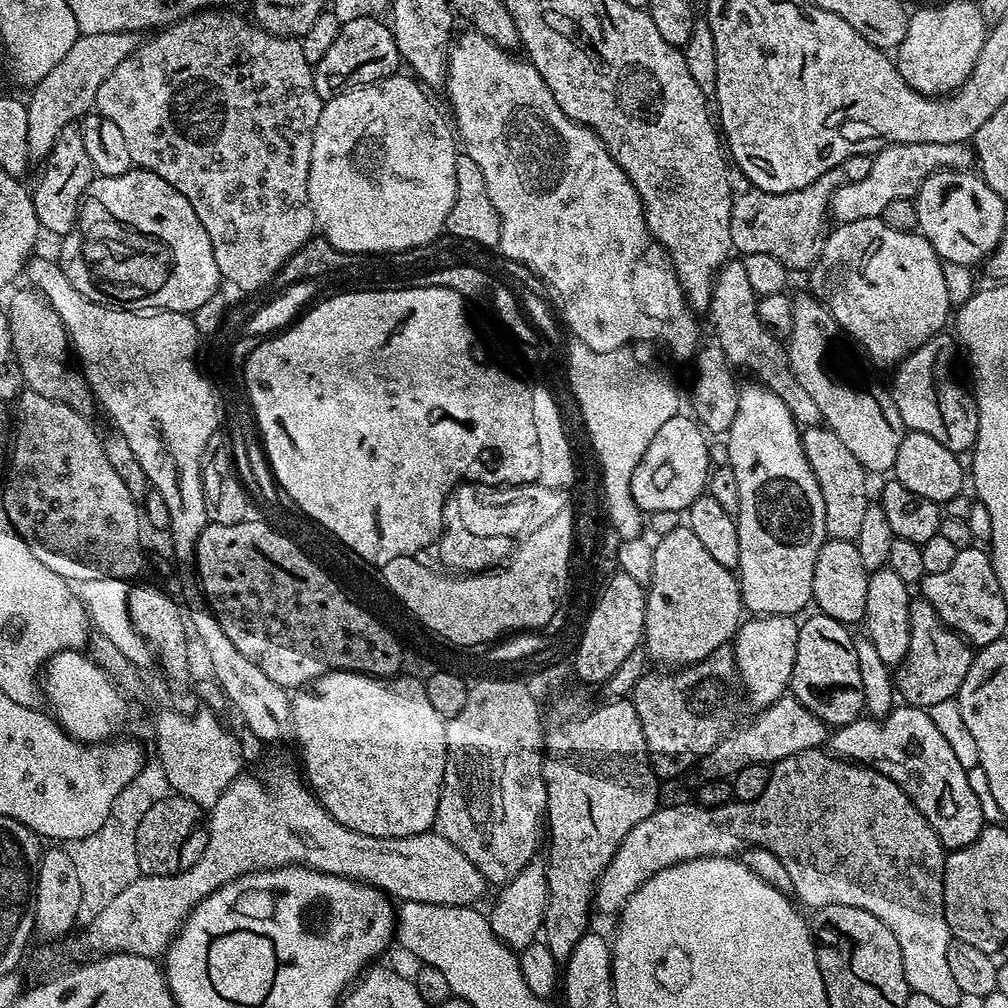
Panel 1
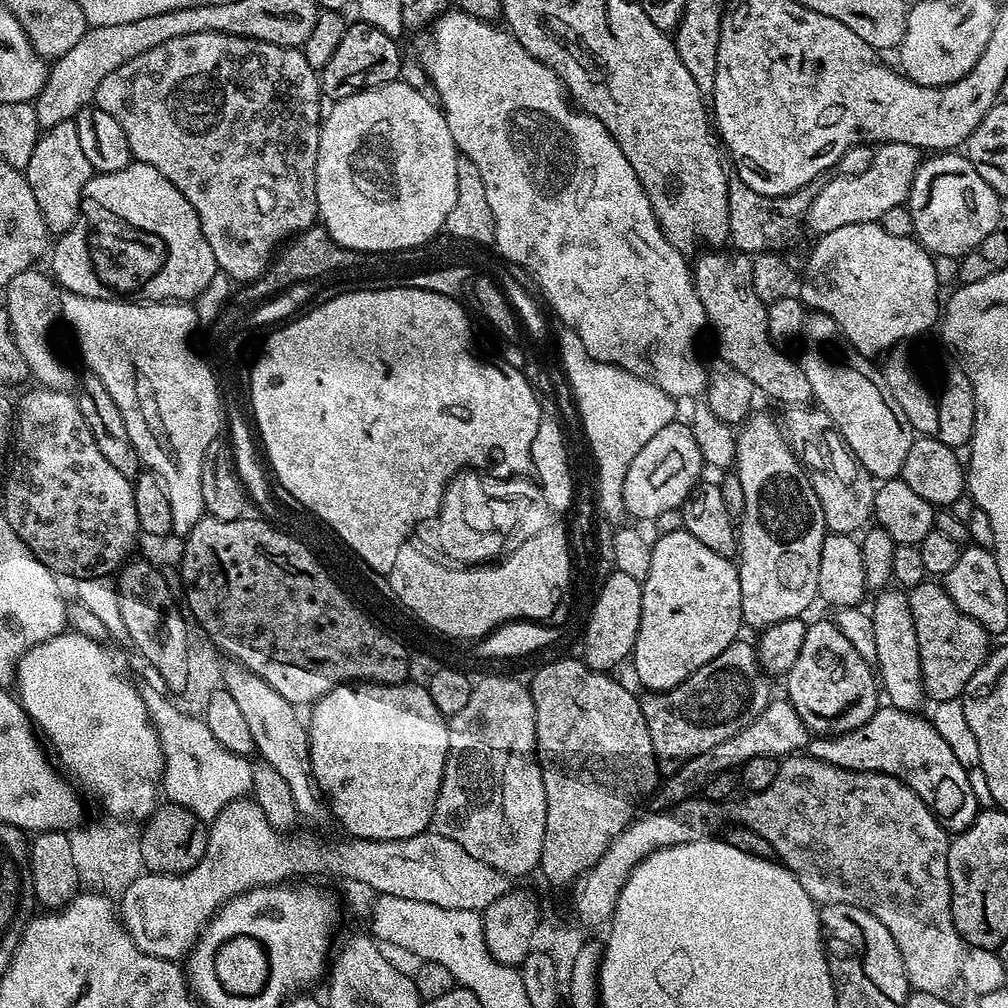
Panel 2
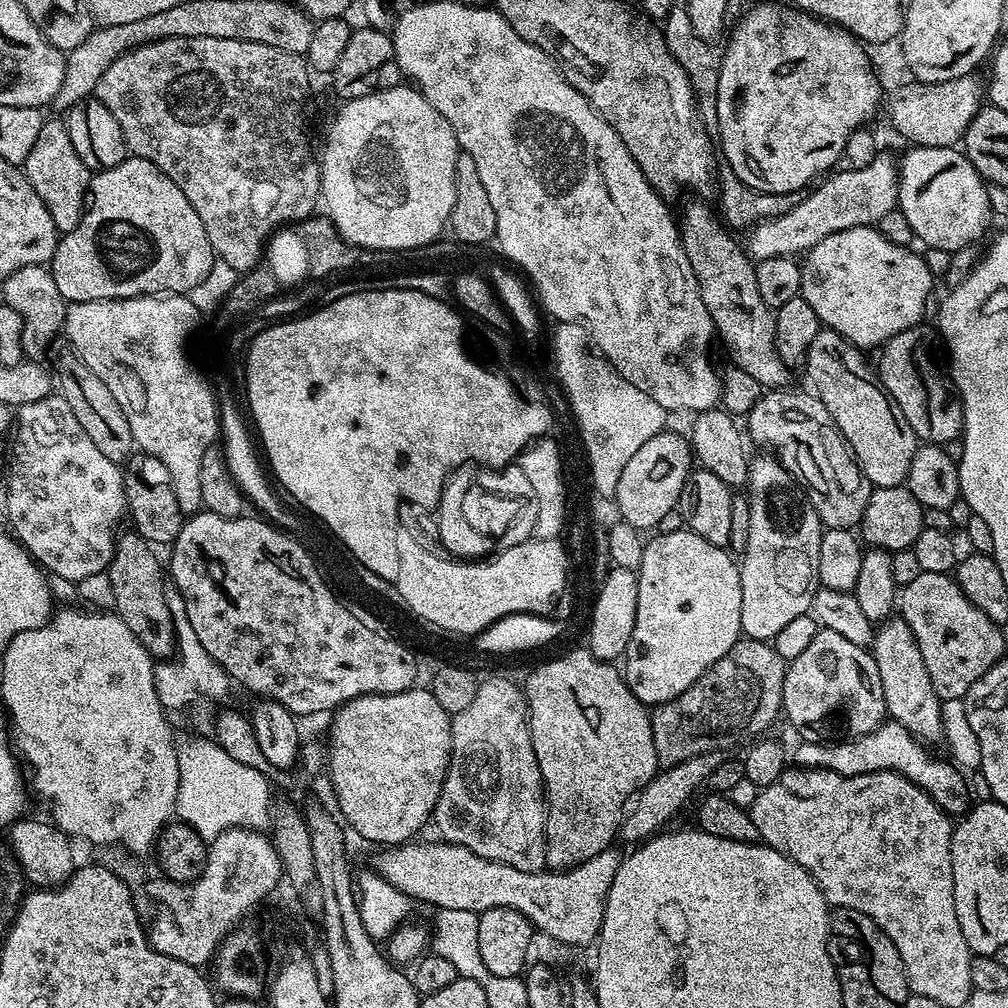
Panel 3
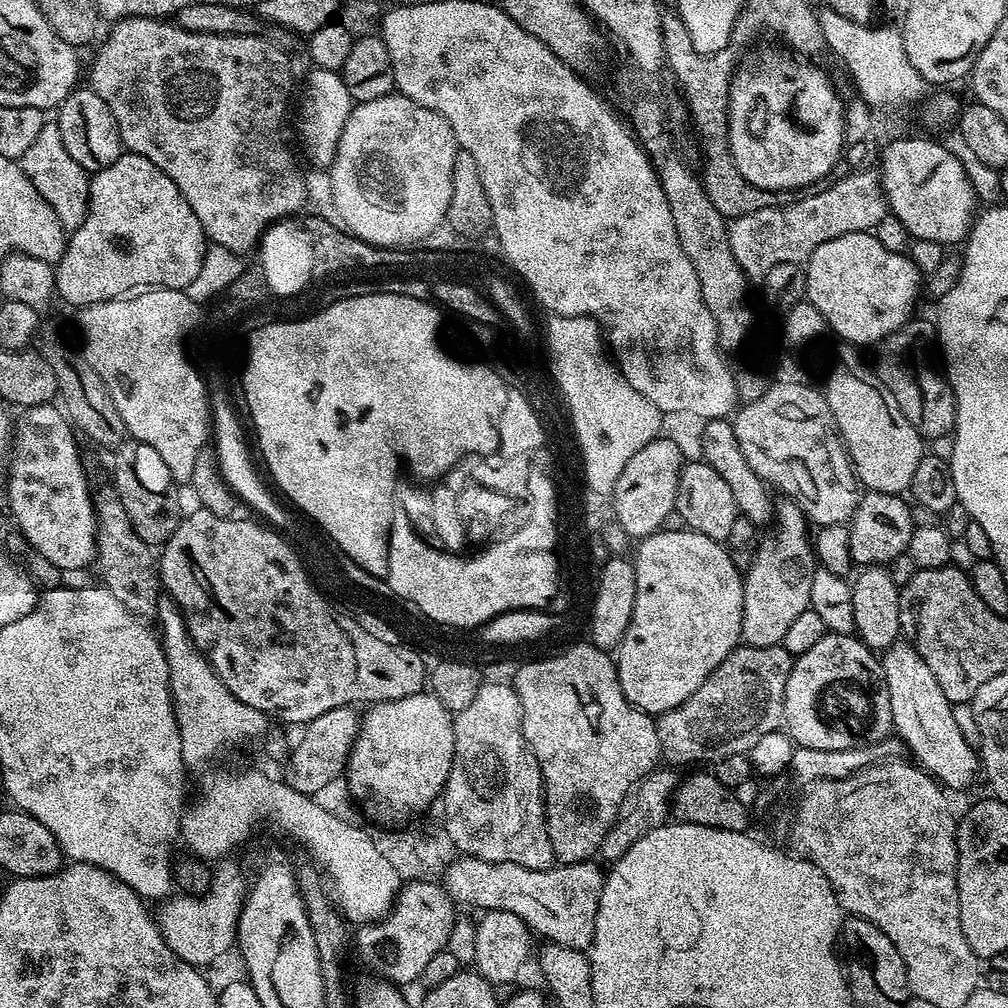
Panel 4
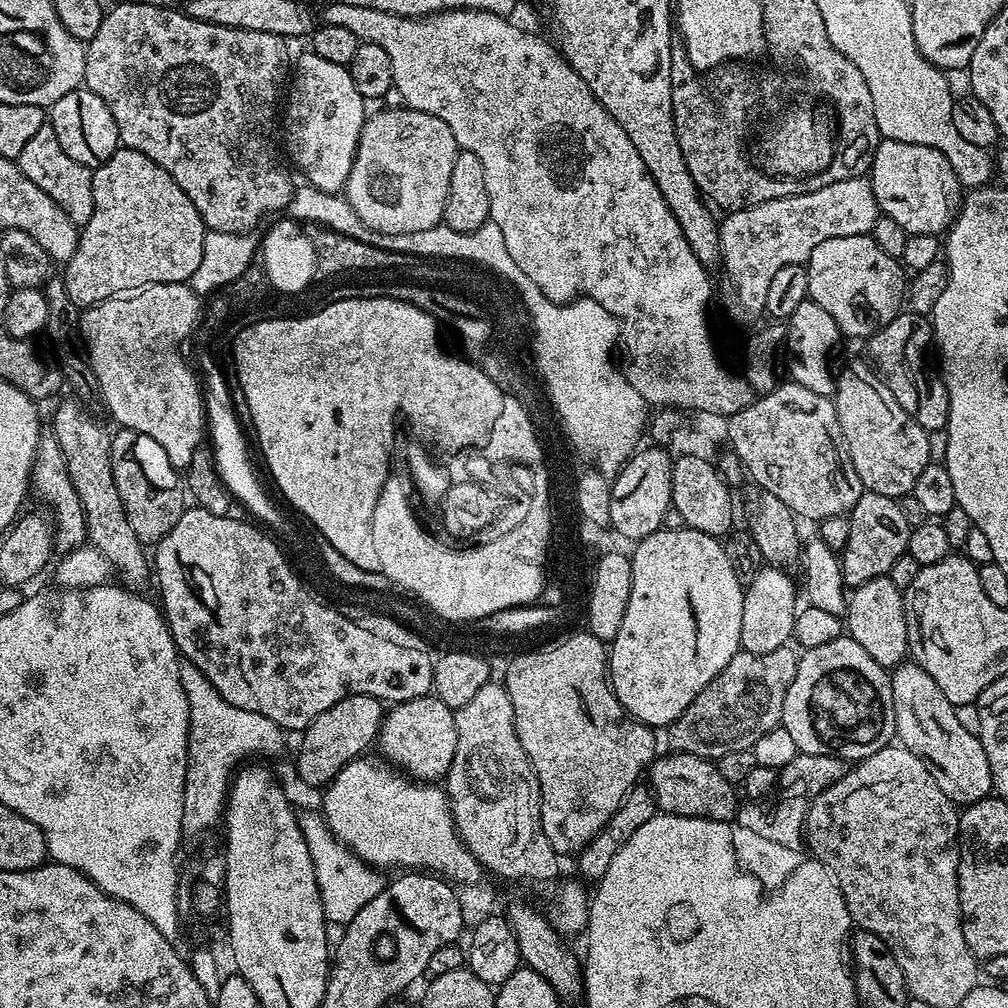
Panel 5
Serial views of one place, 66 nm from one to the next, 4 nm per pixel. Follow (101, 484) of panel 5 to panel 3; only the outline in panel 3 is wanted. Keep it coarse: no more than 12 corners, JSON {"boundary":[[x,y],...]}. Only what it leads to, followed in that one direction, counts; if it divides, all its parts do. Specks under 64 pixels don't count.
{"boundary":[[121,531],[108,563],[116,615],[154,658],[176,651],[157,549]]}

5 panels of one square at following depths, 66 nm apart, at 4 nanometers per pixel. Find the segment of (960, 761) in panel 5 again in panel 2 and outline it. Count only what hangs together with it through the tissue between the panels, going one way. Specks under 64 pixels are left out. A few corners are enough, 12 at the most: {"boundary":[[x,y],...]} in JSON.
{"boundary":[[904,590],[870,605],[887,703],[919,713],[926,693]]}

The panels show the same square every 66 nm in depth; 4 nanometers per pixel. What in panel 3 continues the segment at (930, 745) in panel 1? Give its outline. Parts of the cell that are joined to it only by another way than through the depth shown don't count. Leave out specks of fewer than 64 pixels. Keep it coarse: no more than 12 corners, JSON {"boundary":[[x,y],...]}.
{"boundary":[[889,719],[870,734],[806,740],[794,760],[843,776],[896,772],[939,808],[970,807],[965,773]]}

